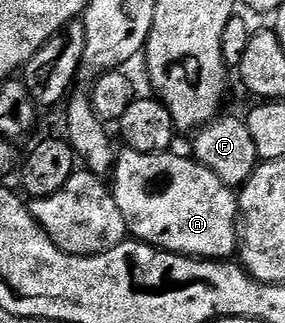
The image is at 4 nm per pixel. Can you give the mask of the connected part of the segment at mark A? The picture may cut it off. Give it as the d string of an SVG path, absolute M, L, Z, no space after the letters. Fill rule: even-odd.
M124 150L117 155L115 165L110 173L110 191L114 202L118 202L118 210L122 210L122 218L126 218L126 226L129 233L135 239L142 241L144 244L153 244L155 248L161 248L164 252L177 252L180 256L199 256L202 260L228 260L235 257L238 252L238 196L233 189L218 178L206 166L202 166L195 158L189 158L187 155L175 156L175 151L169 150L159 152L158 154L142 154L131 150Z

